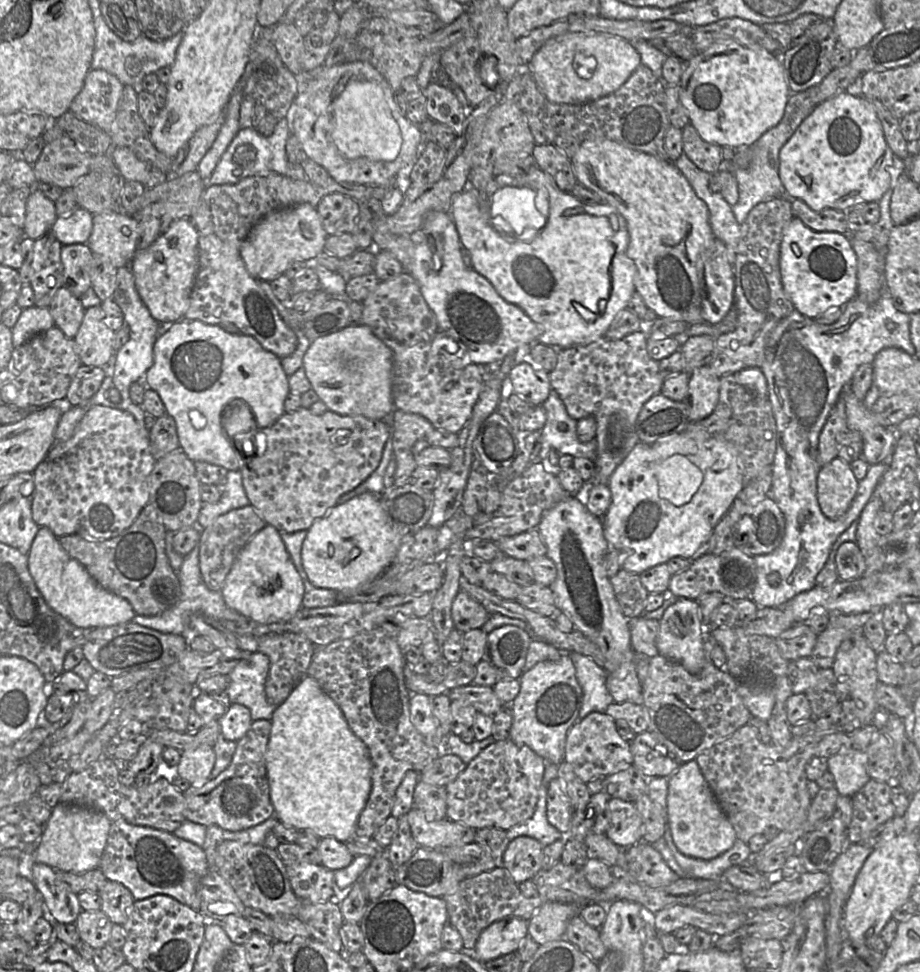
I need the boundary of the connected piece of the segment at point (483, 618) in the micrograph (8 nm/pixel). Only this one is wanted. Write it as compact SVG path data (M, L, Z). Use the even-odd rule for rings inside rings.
M460 590L452 602L451 616L454 628L465 633L480 629L489 619L490 613L483 605Z

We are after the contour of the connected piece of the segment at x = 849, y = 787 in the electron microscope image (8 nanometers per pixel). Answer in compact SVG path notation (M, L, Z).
M842 749L827 759L828 770L840 795L852 797L871 779L867 764L867 753L856 749Z

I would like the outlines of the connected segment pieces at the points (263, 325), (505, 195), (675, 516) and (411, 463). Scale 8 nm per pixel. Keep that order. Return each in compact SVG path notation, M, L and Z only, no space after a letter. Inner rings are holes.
M214 234L199 235L198 271L184 318L209 325L232 323L240 332L252 336L279 359L291 355L297 347L295 332L283 321L264 291L247 271L239 248Z
M507 185L497 189L489 202L491 218L500 216L509 224L513 236L520 235L520 228L525 232L534 231L529 218L544 218L535 205L536 191L530 187Z
M682 432L654 444L638 442L618 465L606 484L611 494L610 505L601 518L604 537L609 547L618 551L621 569L639 575L651 567L666 563L673 557L692 559L700 547L707 543L714 527L744 487L743 473L738 465L738 459L739 454L733 444L711 437L704 432ZM674 454L686 456L700 469L703 475L698 490L688 503L680 507L676 507L668 500L660 497L656 479L657 464Z
M394 409L392 416L391 439L393 458L396 462L393 485L403 487L410 483L412 473L417 467L412 452L413 445L435 428L426 418L418 414Z

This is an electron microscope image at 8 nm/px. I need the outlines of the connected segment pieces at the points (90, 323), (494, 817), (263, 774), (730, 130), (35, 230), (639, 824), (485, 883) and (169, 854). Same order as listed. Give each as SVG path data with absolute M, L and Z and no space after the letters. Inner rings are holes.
M101 307L87 308L74 337L82 364L85 366L105 366L114 355L114 340L115 331L107 325Z
M510 739L492 743L483 749L454 781L445 786L447 792L447 819L475 830L494 827L507 831L511 827L531 818L536 809L538 791L542 785L546 764L542 757L526 745L516 744Z
M269 720L253 721L247 733L237 742L228 768L202 787L191 786L183 793L186 820L206 827L215 825L228 831L241 831L275 816L265 762L271 728Z
M725 41L700 51L685 64L680 100L704 141L721 147L750 147L782 120L791 92L780 56Z
M33 188L26 203L24 237L35 241L49 233L56 218L55 203Z
M618 798L607 802L610 826L605 835L620 847L629 847L643 840L643 821L636 806Z
M497 866L490 871L468 877L461 881L454 893L442 897L446 902L448 924L461 935L464 948L474 949L481 932L492 923L508 916L528 921L547 901L541 897L525 897L508 871Z
M119 819L111 824L99 869L107 880L126 887L135 901L158 894L168 895L199 912L197 888L207 874L209 864L202 847L178 838L173 833Z

